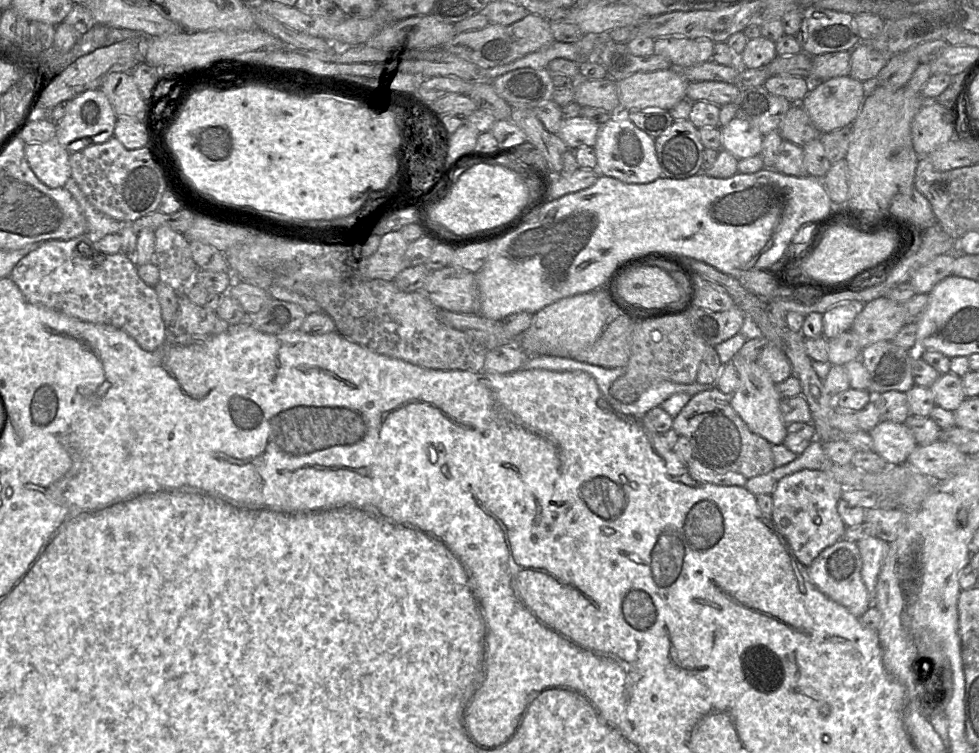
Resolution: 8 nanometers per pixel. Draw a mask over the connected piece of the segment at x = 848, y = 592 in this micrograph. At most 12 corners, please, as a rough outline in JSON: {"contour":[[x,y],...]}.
{"contour":[[840,539],[808,566],[815,587],[859,618],[869,607],[856,542]]}

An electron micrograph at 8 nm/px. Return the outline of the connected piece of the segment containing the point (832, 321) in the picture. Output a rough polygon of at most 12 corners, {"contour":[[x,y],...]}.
{"contour":[[840,302],[823,314],[822,336],[849,331],[864,305]]}

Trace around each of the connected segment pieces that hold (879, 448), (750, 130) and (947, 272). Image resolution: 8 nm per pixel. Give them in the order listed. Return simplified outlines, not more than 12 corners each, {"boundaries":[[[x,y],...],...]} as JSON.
{"boundaries":[[[880,421],[869,434],[873,451],[905,464],[918,446],[904,423]],[[735,117],[720,131],[721,149],[759,155],[763,134]],[[955,253],[922,266],[909,281],[916,294],[929,294],[952,275]]]}

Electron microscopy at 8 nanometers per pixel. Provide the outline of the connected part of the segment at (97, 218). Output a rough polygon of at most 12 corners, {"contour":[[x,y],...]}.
{"contour":[[73,177],[64,188],[77,201],[93,237],[118,233],[124,222],[102,213]]}

